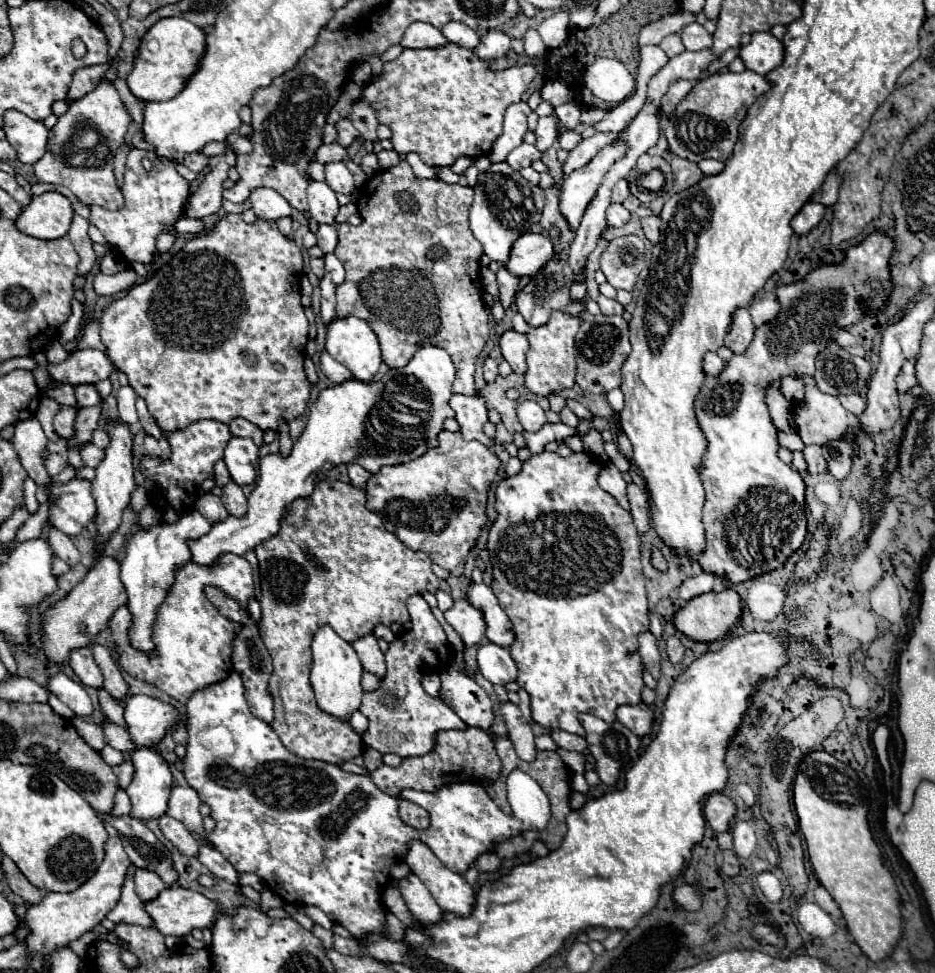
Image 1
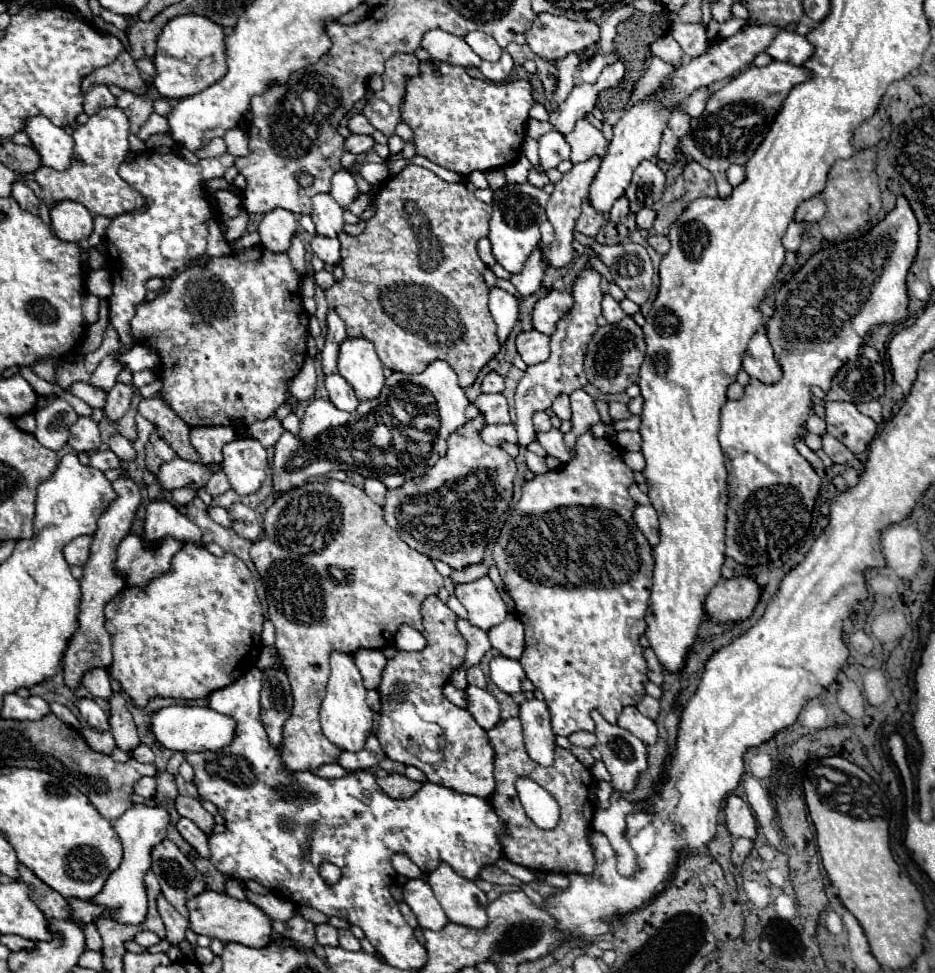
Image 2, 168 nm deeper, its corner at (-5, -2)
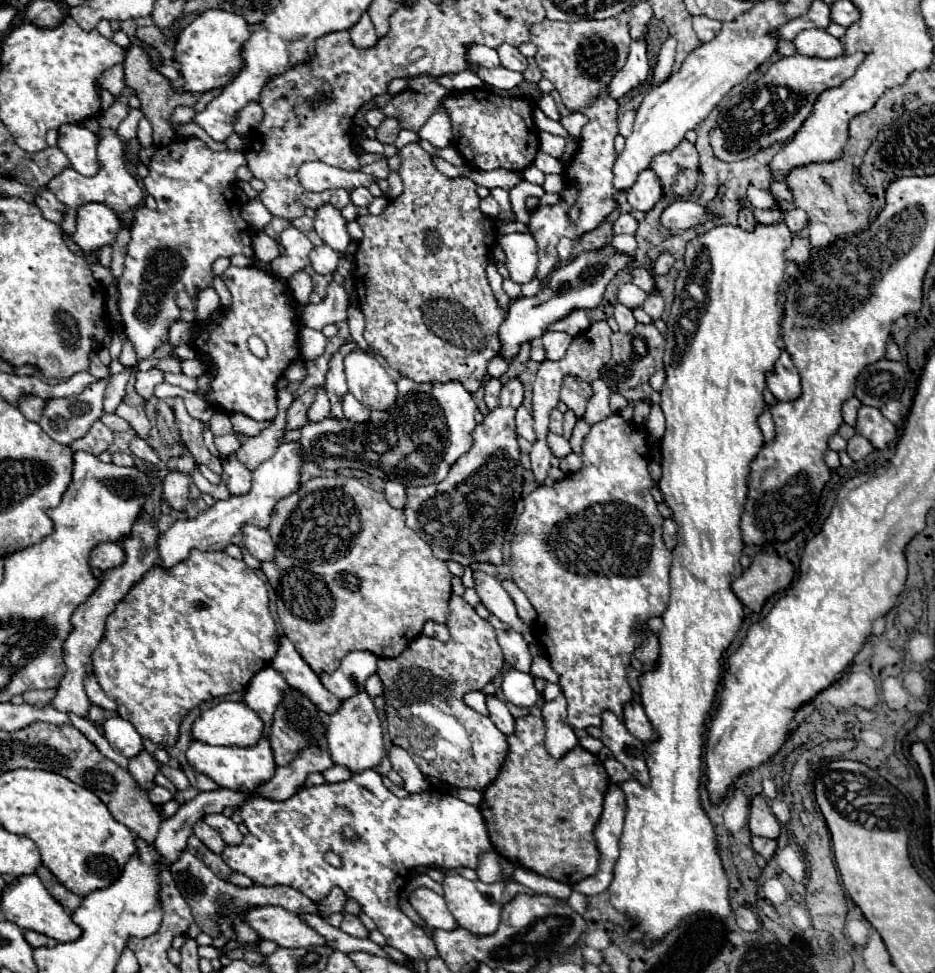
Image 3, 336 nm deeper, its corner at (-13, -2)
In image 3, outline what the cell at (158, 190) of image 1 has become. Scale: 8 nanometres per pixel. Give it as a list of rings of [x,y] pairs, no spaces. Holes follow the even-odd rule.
[[[198,138],[174,140],[166,146],[158,146],[150,174],[144,178],[144,188],[156,200],[156,210],[138,208],[132,224],[132,240],[128,244],[128,254],[124,262],[124,274],[118,280],[120,290],[120,312],[124,318],[124,332],[138,352],[138,360],[152,356],[152,352],[168,340],[168,328],[180,318],[180,308],[176,304],[176,294],[186,292],[190,298],[198,298],[202,290],[212,286],[212,264],[218,258],[232,258],[236,254],[254,256],[252,232],[248,222],[240,214],[240,202],[236,196],[236,170],[246,164],[242,152],[230,150],[210,150],[206,142]]]

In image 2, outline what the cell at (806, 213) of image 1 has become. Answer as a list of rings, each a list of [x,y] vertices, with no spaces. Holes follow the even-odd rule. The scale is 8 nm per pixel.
[[[790,222],[790,226],[788,226],[788,230],[786,230],[786,234],[784,234],[784,238],[782,238],[782,244],[784,244],[784,248],[786,250],[798,250],[800,248],[800,244],[802,244],[802,240],[804,240],[804,234],[806,234],[806,230],[808,230],[810,226],[808,224],[804,224],[804,222]]]

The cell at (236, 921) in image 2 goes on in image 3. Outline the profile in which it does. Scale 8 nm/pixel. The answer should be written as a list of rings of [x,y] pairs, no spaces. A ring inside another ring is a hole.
[[[280,906],[252,908],[252,912],[244,914],[244,920],[248,920],[248,924],[252,924],[252,928],[256,928],[264,940],[274,940],[282,948],[326,946],[324,936],[308,926],[302,916]]]

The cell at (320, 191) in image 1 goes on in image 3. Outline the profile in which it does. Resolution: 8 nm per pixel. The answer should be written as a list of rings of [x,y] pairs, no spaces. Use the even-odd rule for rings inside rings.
[[[330,204],[318,208],[314,218],[314,230],[318,232],[318,236],[326,246],[330,246],[340,254],[346,252],[350,244],[350,236],[346,230],[346,220],[342,218],[338,208],[332,208]]]

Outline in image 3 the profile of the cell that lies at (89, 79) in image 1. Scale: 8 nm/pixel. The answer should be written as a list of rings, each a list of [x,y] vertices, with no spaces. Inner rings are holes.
[[[132,44],[126,50],[126,60],[124,60],[124,72],[126,72],[126,86],[136,90],[142,106],[144,106],[144,116],[150,120],[152,128],[154,128],[154,144],[170,144],[176,136],[172,132],[170,126],[170,114],[174,112],[176,106],[192,106],[198,100],[198,94],[190,94],[190,92],[178,92],[172,88],[170,80],[166,76],[162,76],[156,68],[152,68],[152,60],[150,56],[138,46]]]

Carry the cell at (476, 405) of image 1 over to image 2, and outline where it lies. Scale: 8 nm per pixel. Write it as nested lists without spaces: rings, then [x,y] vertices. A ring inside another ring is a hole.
[[[480,394],[472,404],[480,410],[486,424],[508,424],[510,422],[508,404],[502,394]]]

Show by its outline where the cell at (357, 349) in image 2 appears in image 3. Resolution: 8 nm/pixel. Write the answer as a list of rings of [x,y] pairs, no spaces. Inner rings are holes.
[[[350,352],[344,358],[348,392],[370,410],[386,410],[396,402],[396,384],[386,368],[366,352]]]

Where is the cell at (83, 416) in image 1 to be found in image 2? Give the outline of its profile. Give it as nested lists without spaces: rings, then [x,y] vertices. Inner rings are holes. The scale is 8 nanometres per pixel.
[[[116,384],[110,392],[108,392],[108,398],[106,398],[106,406],[104,406],[104,416],[112,422],[120,420],[128,406],[130,406],[130,400],[132,400],[132,386],[130,384]]]

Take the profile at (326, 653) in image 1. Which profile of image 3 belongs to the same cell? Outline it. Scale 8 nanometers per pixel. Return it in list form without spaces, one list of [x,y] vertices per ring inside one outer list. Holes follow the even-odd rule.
[[[358,692],[342,702],[340,710],[330,716],[326,738],[328,738],[328,752],[332,762],[338,766],[346,766],[352,774],[362,774],[364,770],[376,768],[380,760],[386,756],[382,742],[382,724],[366,692]]]

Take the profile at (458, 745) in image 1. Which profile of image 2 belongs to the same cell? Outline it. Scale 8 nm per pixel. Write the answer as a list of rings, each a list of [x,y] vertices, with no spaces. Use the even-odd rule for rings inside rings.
[[[390,772],[390,774],[388,774],[386,778],[382,778],[382,780],[376,778],[376,782],[378,782],[378,786],[380,786],[390,798],[398,798],[398,800],[406,800],[406,798],[414,796],[414,794],[420,790],[420,786],[422,786],[422,782],[410,780],[408,776],[402,776],[402,774],[396,774],[396,772]]]

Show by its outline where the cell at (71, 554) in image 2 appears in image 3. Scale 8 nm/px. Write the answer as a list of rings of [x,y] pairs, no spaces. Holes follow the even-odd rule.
[[[100,544],[92,552],[90,564],[100,570],[112,570],[126,562],[126,554],[120,544]]]

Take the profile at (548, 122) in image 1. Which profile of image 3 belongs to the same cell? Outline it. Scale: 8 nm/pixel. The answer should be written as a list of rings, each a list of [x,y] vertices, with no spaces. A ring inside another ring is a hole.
[[[646,34],[636,38],[630,46],[630,54],[626,60],[626,66],[614,76],[612,84],[610,84],[610,94],[612,98],[622,98],[626,92],[630,92],[632,88],[636,88],[638,84],[642,84],[648,74],[650,74],[650,62],[648,62],[648,54],[646,54]]]

